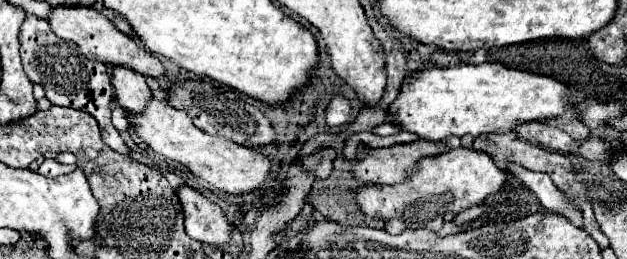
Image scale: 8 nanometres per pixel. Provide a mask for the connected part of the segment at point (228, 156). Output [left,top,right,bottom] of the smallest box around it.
[130,99,272,195]

